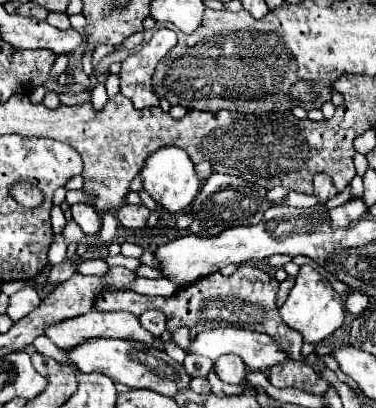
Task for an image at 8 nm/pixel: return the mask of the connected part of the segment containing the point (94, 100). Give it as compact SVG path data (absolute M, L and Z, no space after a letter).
M97 84L93 90L91 90L91 104L95 110L101 110L107 102L107 92L105 92L105 84Z

